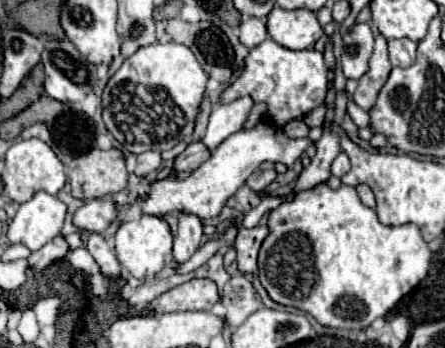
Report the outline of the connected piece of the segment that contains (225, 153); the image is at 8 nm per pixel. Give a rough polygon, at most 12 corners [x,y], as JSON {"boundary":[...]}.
{"boundary":[[257,122],[189,178],[149,184],[141,212],[215,218],[263,162],[291,166],[309,138]]}

